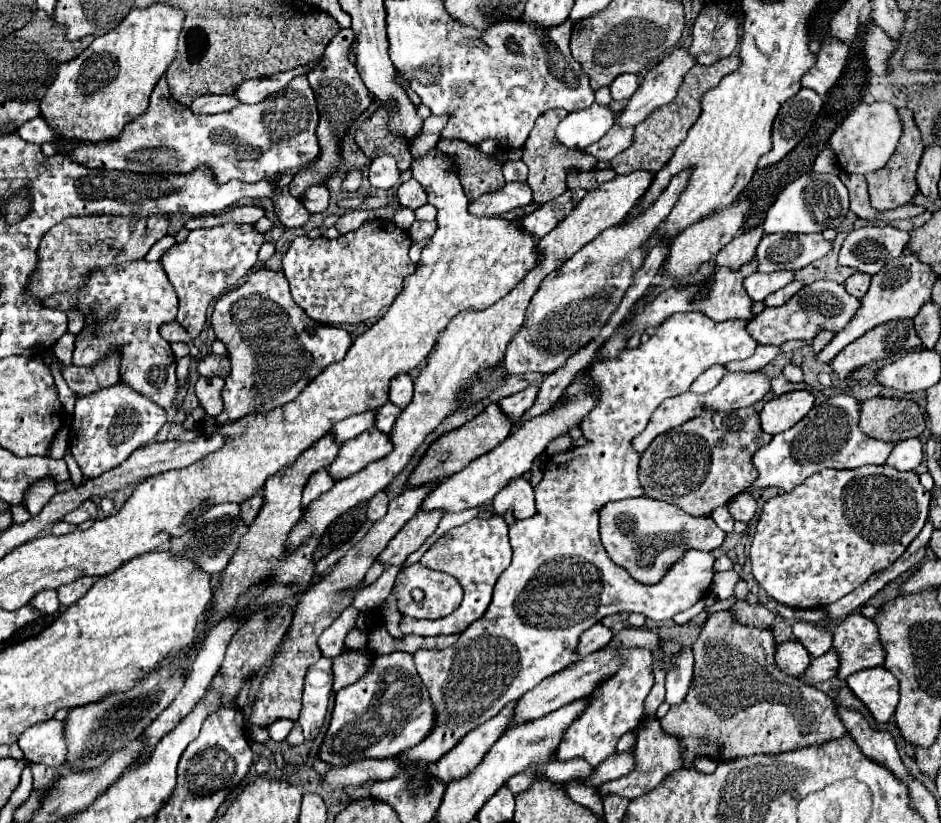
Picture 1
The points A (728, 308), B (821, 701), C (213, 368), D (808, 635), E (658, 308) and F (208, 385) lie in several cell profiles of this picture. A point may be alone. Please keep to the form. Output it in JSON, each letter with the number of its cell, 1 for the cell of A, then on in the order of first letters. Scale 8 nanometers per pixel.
{"A":1,"B":2,"C":3,"D":4,"E":1,"F":5}

